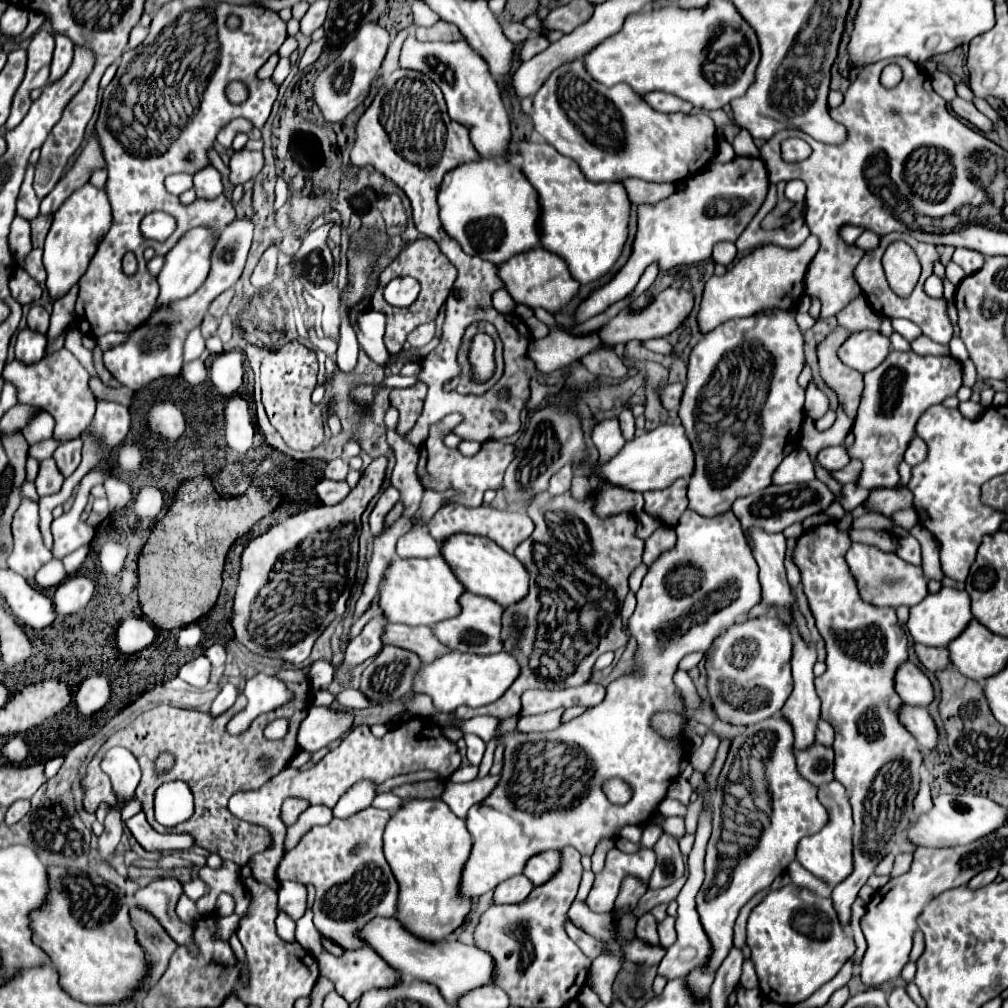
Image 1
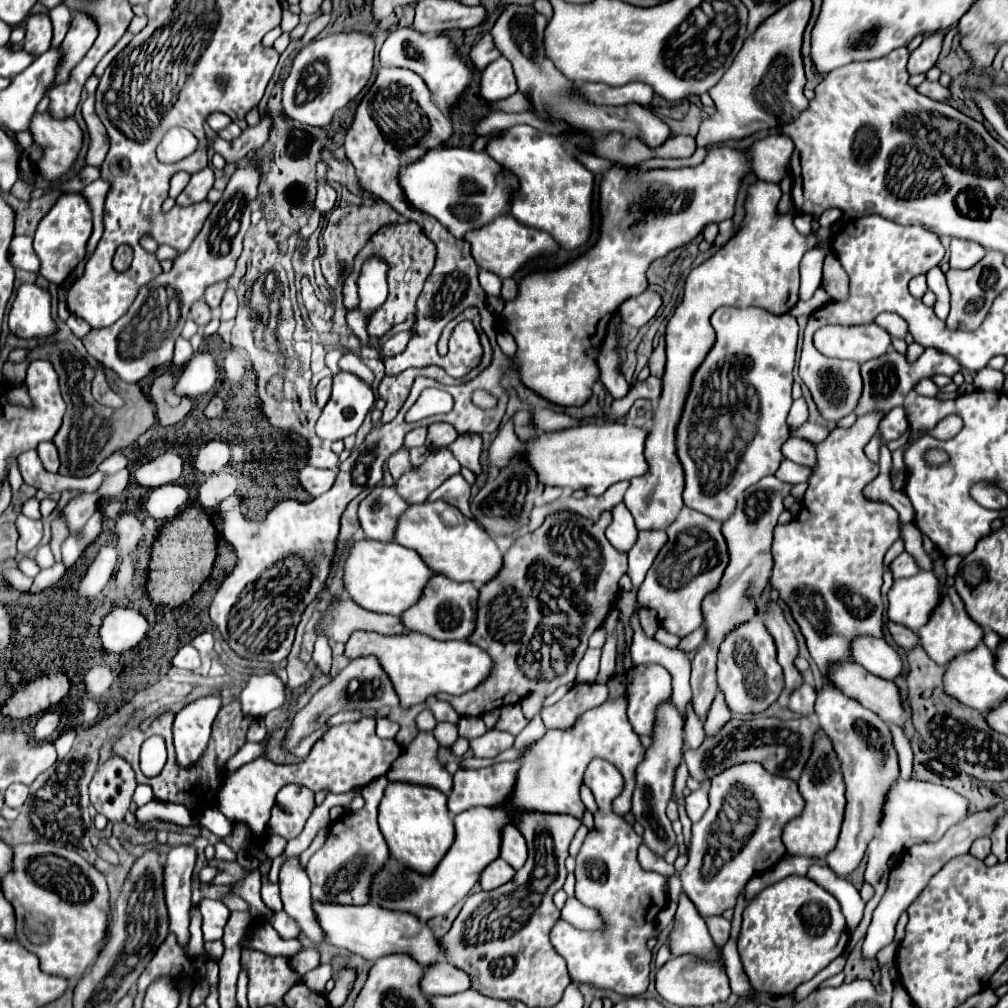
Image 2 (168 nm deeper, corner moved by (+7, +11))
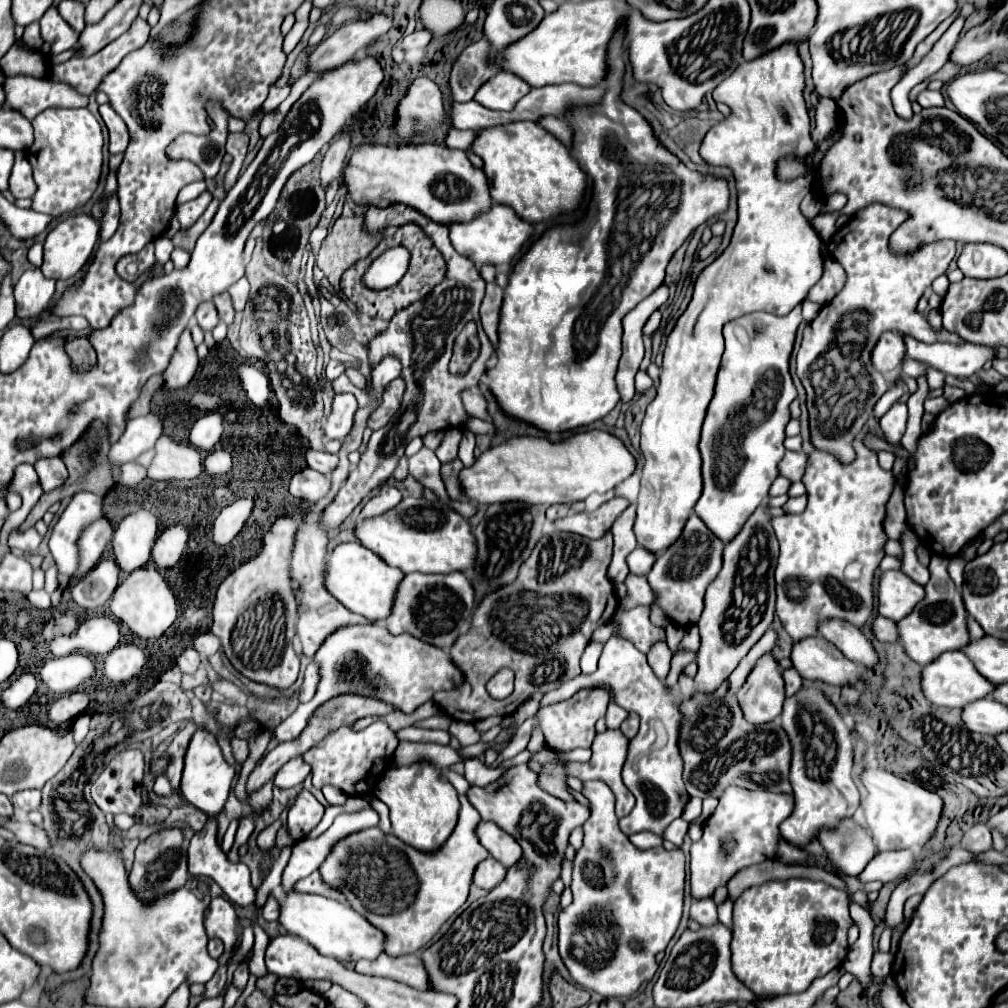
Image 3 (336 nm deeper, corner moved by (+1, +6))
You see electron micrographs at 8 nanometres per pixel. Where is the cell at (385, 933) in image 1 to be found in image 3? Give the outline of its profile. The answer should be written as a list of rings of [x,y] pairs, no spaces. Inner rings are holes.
[[[294,892],[280,900],[280,924],[294,936],[310,942],[320,954],[332,956],[340,962],[358,962],[362,958],[374,960],[384,952],[386,934],[370,924],[362,914],[358,914],[348,904],[330,900],[318,894]]]

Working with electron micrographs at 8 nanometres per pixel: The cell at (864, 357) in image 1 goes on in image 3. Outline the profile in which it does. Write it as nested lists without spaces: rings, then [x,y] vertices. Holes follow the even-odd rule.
[[[884,332],[872,350],[872,364],[882,374],[892,374],[906,356],[904,340],[898,332]]]

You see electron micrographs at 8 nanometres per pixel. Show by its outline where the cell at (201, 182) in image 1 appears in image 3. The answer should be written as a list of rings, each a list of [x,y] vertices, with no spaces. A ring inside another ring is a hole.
[[[206,190],[198,198],[194,198],[194,200],[186,202],[186,204],[178,206],[176,208],[176,214],[178,214],[178,220],[182,222],[182,228],[190,228],[198,220],[198,216],[206,210],[206,206],[210,204],[210,200],[212,200],[212,194]]]

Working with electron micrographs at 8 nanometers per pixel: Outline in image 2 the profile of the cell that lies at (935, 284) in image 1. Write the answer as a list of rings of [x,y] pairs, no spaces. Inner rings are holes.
[[[918,275],[910,281],[910,293],[918,299],[922,299],[922,295],[926,293],[926,277],[924,275]]]

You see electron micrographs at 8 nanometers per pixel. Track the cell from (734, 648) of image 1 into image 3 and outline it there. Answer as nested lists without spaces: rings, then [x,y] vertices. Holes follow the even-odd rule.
[[[772,652],[758,658],[736,698],[744,718],[752,724],[764,724],[780,716],[786,694],[782,670]]]

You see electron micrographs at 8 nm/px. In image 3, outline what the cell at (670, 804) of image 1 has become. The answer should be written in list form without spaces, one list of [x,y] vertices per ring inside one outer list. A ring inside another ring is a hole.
[[[676,818],[668,828],[666,828],[666,840],[674,842],[676,846],[682,844],[684,836],[686,836],[686,830],[688,830],[688,822],[682,820],[682,818]]]

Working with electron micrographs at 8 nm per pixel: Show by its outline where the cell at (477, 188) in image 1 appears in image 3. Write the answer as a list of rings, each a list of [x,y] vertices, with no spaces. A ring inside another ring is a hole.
[[[420,144],[420,146],[360,146],[354,156],[350,158],[350,164],[346,166],[344,180],[348,186],[348,192],[352,194],[352,200],[358,204],[374,204],[378,208],[384,208],[392,202],[406,204],[430,220],[438,224],[462,224],[478,218],[480,214],[488,212],[492,206],[490,198],[490,186],[486,180],[486,174],[482,168],[476,168],[468,158],[464,150],[450,150],[446,146],[436,144]]]

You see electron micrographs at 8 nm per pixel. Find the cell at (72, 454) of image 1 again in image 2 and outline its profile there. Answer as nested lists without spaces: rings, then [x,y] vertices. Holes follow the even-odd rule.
[[[46,441],[46,443],[40,443],[38,445],[38,457],[44,465],[44,469],[48,469],[50,473],[58,473],[58,467],[60,467],[60,459],[58,459],[58,451],[54,447],[52,441]]]

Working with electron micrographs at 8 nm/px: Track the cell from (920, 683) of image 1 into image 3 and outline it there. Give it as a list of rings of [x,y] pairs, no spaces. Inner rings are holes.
[[[824,620],[820,634],[830,640],[848,660],[874,670],[878,666],[878,652],[864,632],[844,620]]]

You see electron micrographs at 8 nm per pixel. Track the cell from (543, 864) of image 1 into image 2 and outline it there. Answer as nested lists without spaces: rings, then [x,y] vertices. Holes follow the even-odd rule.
[[[512,825],[504,827],[504,831],[500,833],[500,857],[504,861],[508,861],[508,865],[512,865],[514,869],[520,869],[526,861],[526,841],[520,835],[520,831]]]

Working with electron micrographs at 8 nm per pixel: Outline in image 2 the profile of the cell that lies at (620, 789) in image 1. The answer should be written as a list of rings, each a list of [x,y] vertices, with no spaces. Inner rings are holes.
[[[594,759],[586,773],[584,773],[584,783],[590,787],[594,799],[596,799],[596,805],[598,805],[598,811],[594,813],[594,829],[588,831],[586,835],[586,841],[580,849],[580,853],[576,855],[576,869],[574,869],[574,875],[576,875],[576,899],[580,903],[584,903],[586,907],[592,907],[596,909],[600,915],[602,915],[602,921],[604,921],[604,931],[582,931],[582,929],[576,929],[572,925],[568,925],[566,921],[558,921],[556,927],[552,929],[552,935],[550,935],[550,943],[556,951],[560,951],[560,955],[564,957],[566,961],[566,967],[568,967],[568,975],[572,981],[578,981],[578,983],[590,983],[594,987],[600,987],[600,989],[612,989],[620,995],[626,995],[626,997],[634,997],[634,995],[642,995],[648,987],[648,975],[650,975],[650,961],[652,961],[652,953],[648,951],[646,947],[646,941],[648,939],[658,939],[660,935],[660,929],[656,927],[656,917],[660,913],[660,909],[664,907],[666,903],[666,883],[668,883],[668,877],[666,875],[658,875],[658,873],[648,873],[644,871],[640,865],[638,865],[638,847],[642,845],[642,837],[634,833],[632,825],[616,815],[612,811],[612,801],[620,795],[622,787],[624,787],[624,781],[622,781],[622,775],[616,771],[616,767],[612,767],[608,761],[604,759]],[[592,861],[598,861],[604,865],[604,873],[600,875],[600,879],[594,879],[590,875],[590,863]]]

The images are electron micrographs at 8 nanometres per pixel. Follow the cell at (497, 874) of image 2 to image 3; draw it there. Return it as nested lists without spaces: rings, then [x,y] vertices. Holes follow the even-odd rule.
[[[494,858],[482,860],[482,864],[478,864],[474,872],[474,884],[484,890],[496,888],[504,878],[506,878],[506,868]]]

